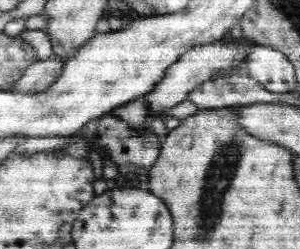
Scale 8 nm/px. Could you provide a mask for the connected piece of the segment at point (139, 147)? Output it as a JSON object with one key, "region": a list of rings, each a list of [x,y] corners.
{"region":[[[111,112],[88,121],[86,127],[80,131],[80,135],[76,135],[72,139],[74,139],[76,145],[72,149],[66,149],[62,155],[82,159],[90,149],[104,149],[104,151],[108,151],[112,155],[112,161],[114,161],[121,174],[129,171],[135,174],[147,174],[159,159],[160,137],[156,136],[153,131],[150,133],[148,129],[131,127],[131,124],[126,120],[120,119],[119,116],[111,115]]]}

